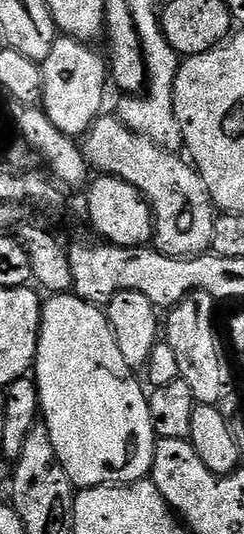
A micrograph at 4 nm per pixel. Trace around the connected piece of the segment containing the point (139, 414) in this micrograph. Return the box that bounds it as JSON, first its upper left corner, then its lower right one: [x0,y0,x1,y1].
[35,293,157,489]

